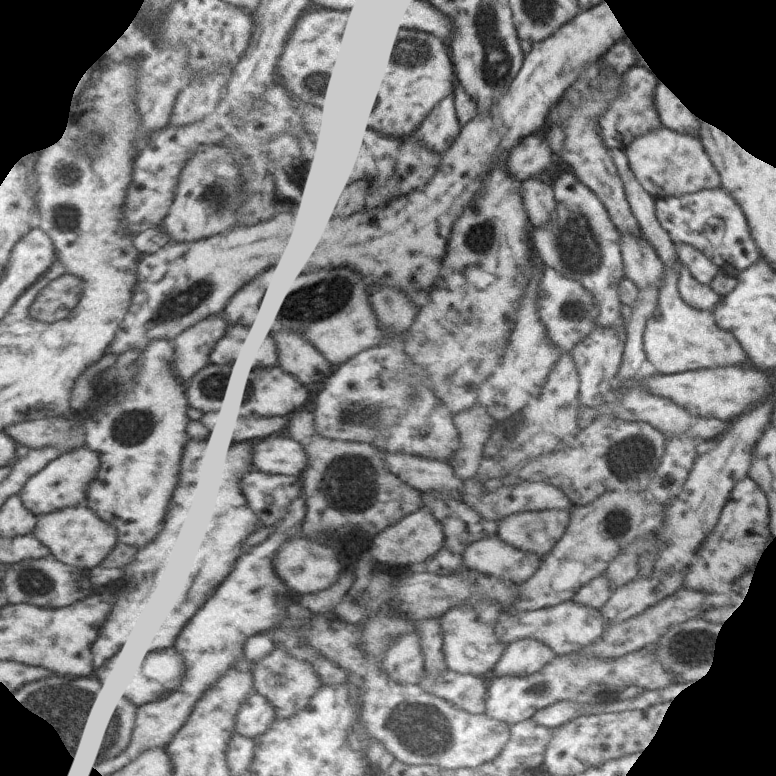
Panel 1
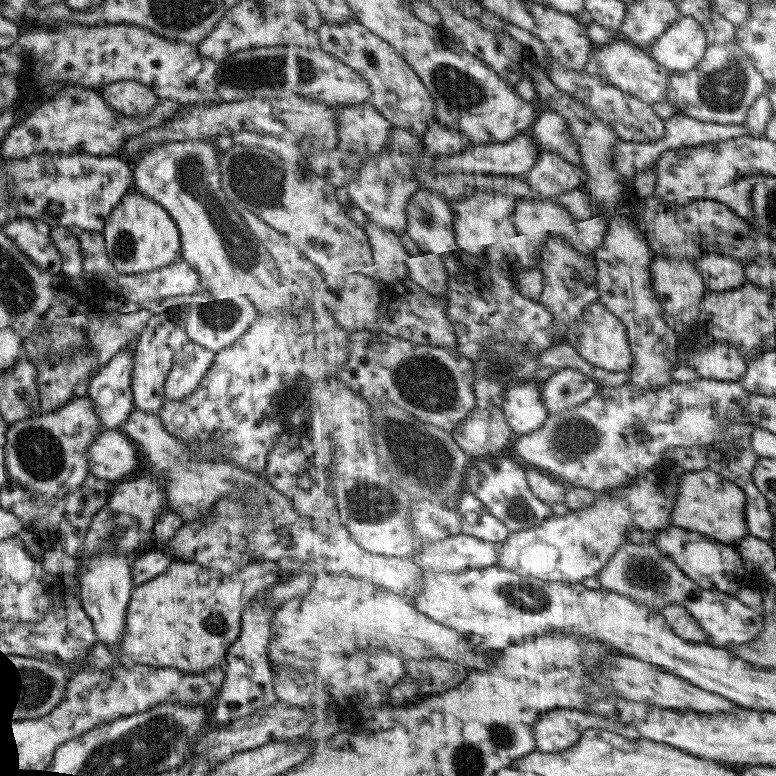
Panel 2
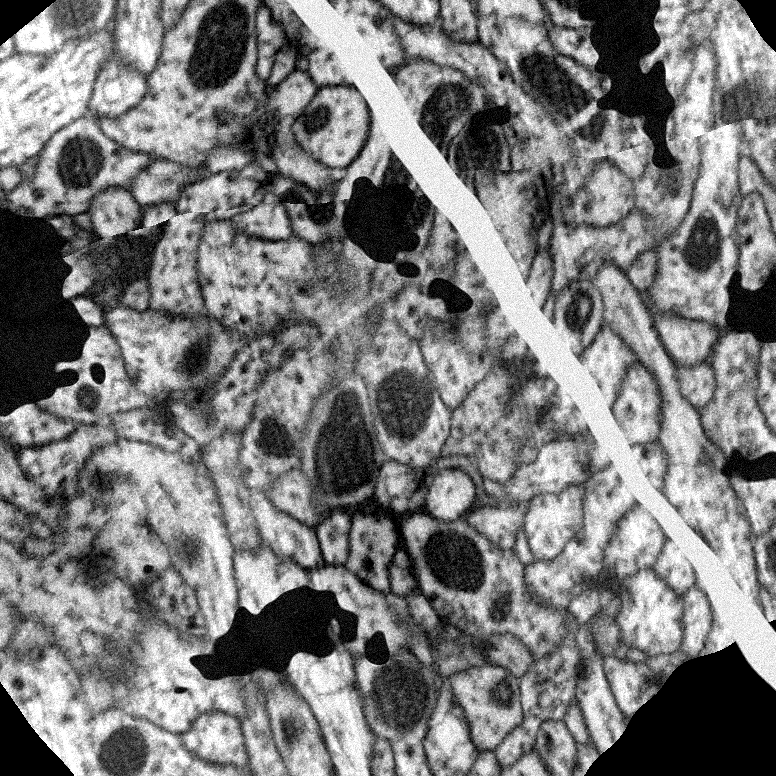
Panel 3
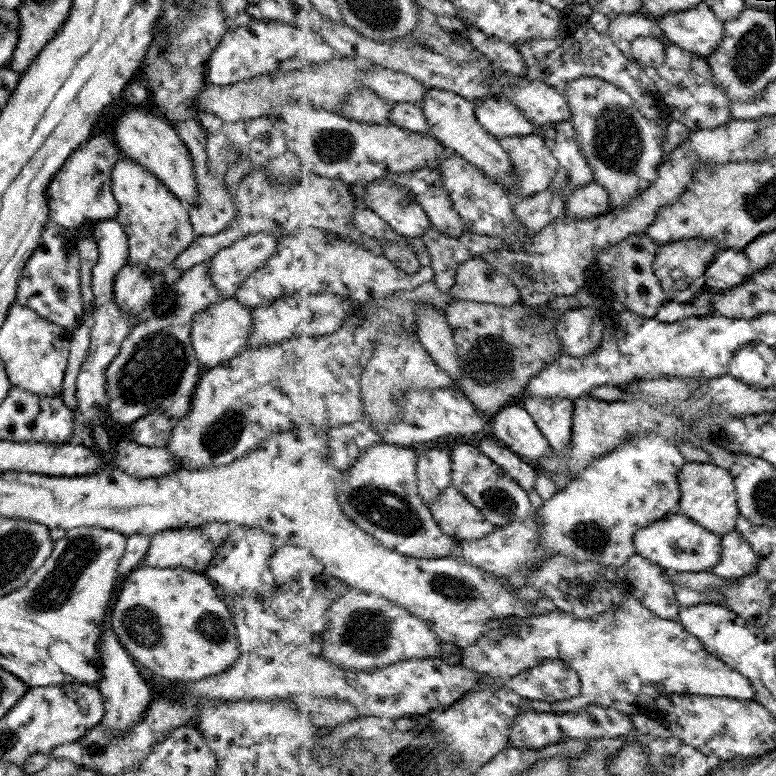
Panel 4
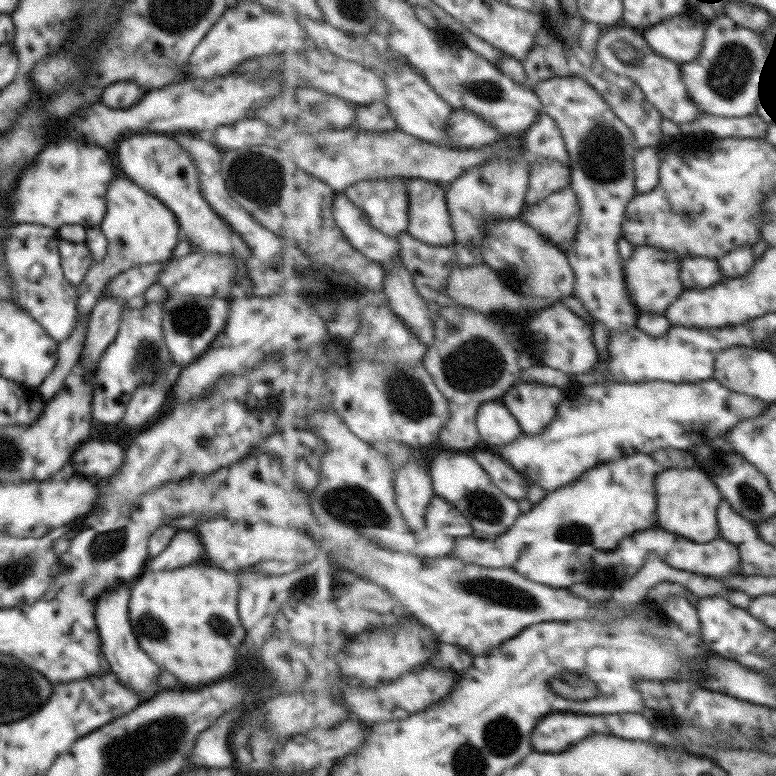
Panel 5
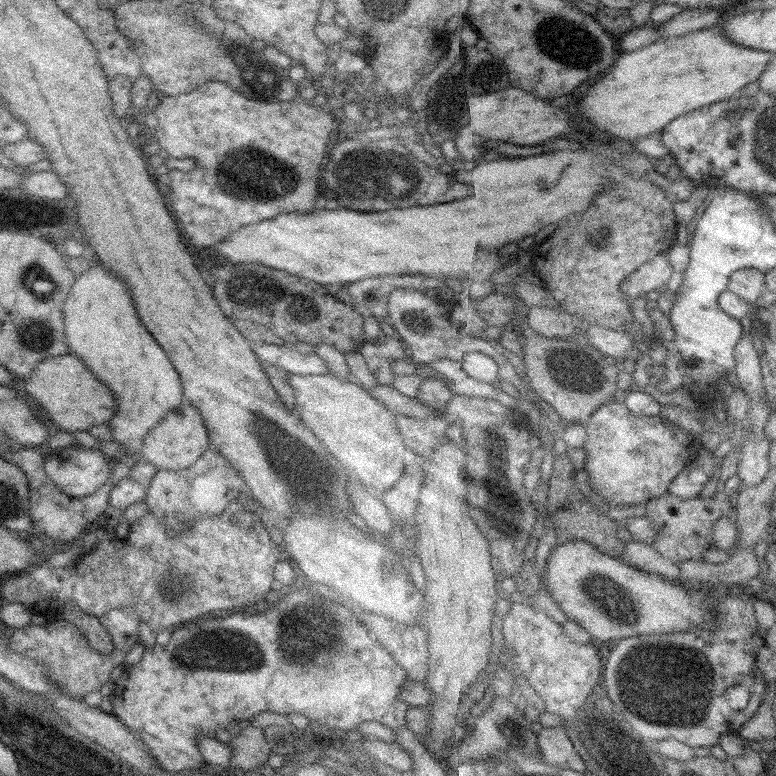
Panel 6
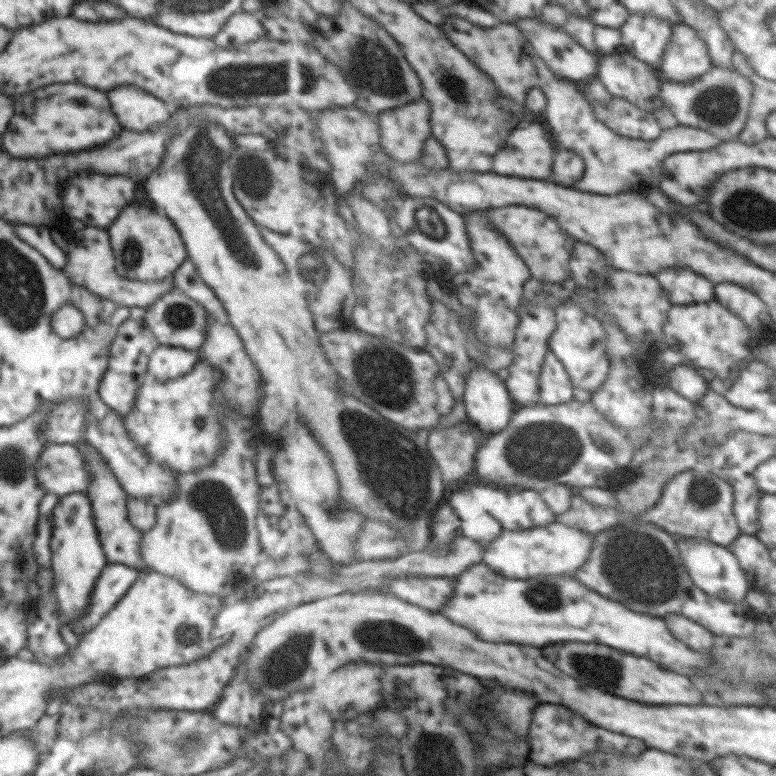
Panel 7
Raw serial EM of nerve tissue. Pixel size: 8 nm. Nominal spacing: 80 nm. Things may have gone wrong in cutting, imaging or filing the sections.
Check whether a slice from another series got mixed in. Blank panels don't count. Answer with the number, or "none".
6

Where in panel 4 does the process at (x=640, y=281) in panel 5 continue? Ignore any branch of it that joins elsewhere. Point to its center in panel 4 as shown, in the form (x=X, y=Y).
(x=682, y=267)

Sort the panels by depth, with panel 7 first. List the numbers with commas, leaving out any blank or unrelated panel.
7, 3, 2, 5, 1, 4

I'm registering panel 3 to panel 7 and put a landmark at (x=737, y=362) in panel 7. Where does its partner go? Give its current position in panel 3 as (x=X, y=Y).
(x=639, y=656)

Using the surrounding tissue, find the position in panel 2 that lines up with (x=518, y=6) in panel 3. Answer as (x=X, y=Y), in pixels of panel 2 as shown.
(x=165, y=54)

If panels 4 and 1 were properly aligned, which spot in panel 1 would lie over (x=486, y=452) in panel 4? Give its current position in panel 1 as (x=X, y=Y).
(x=282, y=418)

